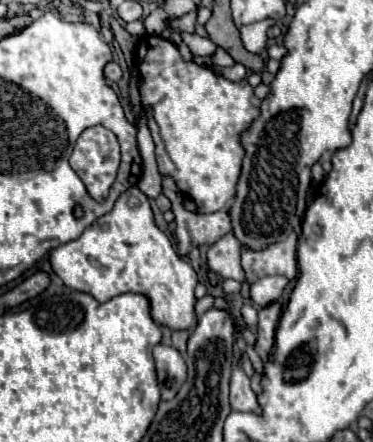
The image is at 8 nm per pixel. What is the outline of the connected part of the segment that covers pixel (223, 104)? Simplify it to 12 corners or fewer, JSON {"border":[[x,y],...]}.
{"border":[[138,45],[140,97],[168,175],[200,213],[236,193],[240,133],[260,115],[244,79]]}

